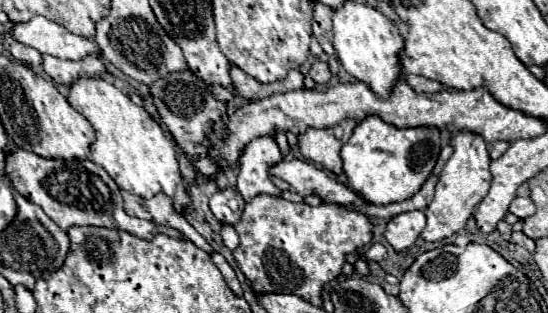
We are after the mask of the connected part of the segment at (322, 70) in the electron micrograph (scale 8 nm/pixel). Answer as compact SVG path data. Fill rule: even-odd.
M315 60L313 66L311 66L311 78L317 82L317 84L327 84L331 80L331 72L329 72L329 66L327 62L321 62L321 60Z

